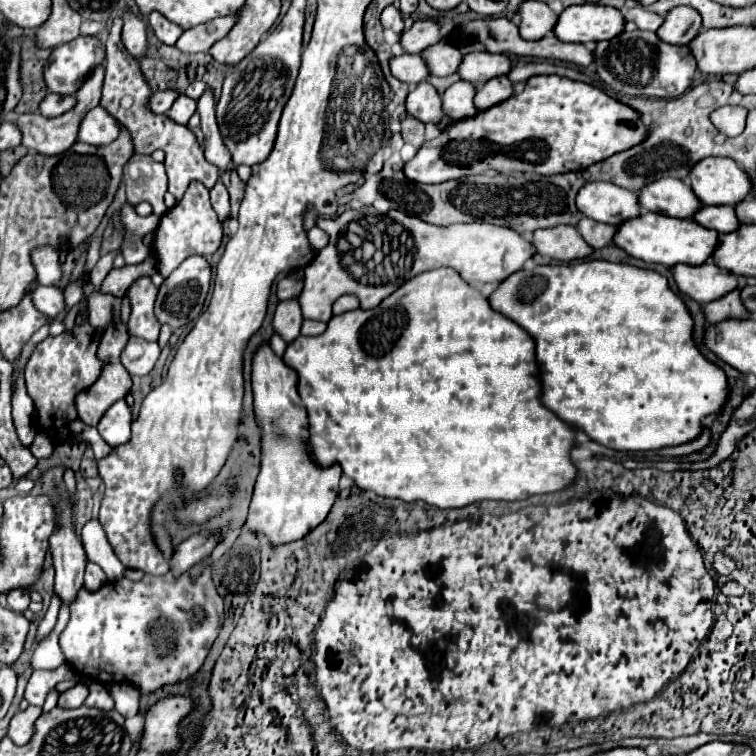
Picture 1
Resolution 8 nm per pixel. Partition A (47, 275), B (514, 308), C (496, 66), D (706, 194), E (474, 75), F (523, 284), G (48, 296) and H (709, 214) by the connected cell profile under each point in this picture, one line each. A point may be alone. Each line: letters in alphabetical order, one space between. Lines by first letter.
A
B F
C E
D
G
H

